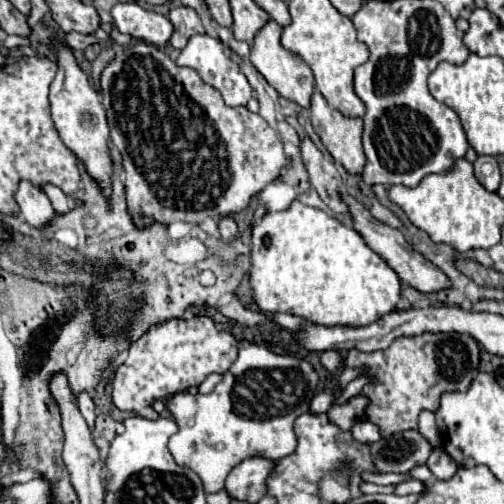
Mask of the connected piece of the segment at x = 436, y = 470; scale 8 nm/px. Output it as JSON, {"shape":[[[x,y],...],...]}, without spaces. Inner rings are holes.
{"shape":[[[437,447],[437,449],[429,455],[427,467],[431,469],[433,477],[439,479],[439,481],[451,479],[451,477],[457,473],[457,463],[453,463],[451,455],[449,455],[443,447]]]}

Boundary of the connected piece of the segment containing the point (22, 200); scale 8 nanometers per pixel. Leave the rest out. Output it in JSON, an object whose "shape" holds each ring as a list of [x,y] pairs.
{"shape":[[[19,181],[19,187],[15,191],[15,201],[19,205],[21,217],[35,227],[47,225],[47,221],[55,213],[47,195],[39,187],[35,187],[31,181]]]}

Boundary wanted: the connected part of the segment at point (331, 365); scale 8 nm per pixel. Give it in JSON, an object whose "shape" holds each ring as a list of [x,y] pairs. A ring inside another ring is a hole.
{"shape":[[[327,350],[321,353],[320,356],[321,364],[330,372],[336,371],[343,360],[338,351]]]}

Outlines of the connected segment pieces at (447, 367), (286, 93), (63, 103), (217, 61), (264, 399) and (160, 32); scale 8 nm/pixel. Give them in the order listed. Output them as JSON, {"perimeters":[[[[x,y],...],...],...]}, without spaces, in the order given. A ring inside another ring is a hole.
{"perimeters":[[[[421,333],[415,337],[401,337],[395,339],[385,351],[349,351],[347,359],[345,359],[347,367],[361,367],[367,365],[369,373],[375,375],[375,383],[365,385],[363,387],[363,395],[367,395],[371,399],[369,407],[367,407],[367,419],[373,421],[375,425],[379,425],[383,435],[393,435],[399,431],[407,431],[407,429],[417,429],[417,415],[423,409],[435,411],[439,397],[443,391],[465,391],[469,387],[469,383],[473,381],[473,375],[477,373],[477,365],[479,365],[479,345],[471,335],[461,335],[461,333]]],[[[269,19],[261,31],[255,35],[253,39],[253,45],[251,45],[251,63],[255,65],[255,69],[265,77],[265,81],[275,87],[279,91],[279,95],[283,95],[285,99],[289,101],[295,101],[297,105],[301,107],[309,107],[309,99],[311,99],[311,93],[313,93],[313,87],[315,87],[315,79],[313,79],[313,73],[309,69],[309,65],[295,53],[287,51],[279,37],[281,37],[281,25],[277,25],[273,19]]],[[[65,45],[57,47],[57,75],[49,89],[51,117],[61,141],[83,161],[89,177],[99,185],[101,193],[111,199],[113,193],[113,153],[109,147],[109,127],[99,93],[89,85],[87,75],[75,63],[73,51]]],[[[193,35],[193,37],[187,41],[187,45],[185,45],[185,49],[181,51],[181,55],[177,57],[177,65],[195,69],[195,71],[199,73],[199,77],[201,77],[207,85],[217,87],[217,91],[223,95],[227,107],[247,105],[247,101],[253,97],[253,89],[251,89],[247,77],[243,75],[239,63],[235,63],[235,61],[231,59],[227,47],[225,47],[219,39],[215,39],[215,37],[211,37],[211,35]]],[[[243,339],[239,343],[237,361],[233,363],[233,367],[229,367],[229,371],[223,375],[223,381],[209,395],[177,393],[167,401],[167,409],[179,425],[179,431],[169,439],[169,451],[175,457],[177,465],[197,471],[197,475],[203,479],[203,487],[207,493],[217,493],[225,487],[229,471],[237,467],[243,459],[261,455],[279,461],[295,451],[297,437],[293,433],[293,421],[297,419],[297,415],[301,415],[301,411],[309,411],[317,383],[319,375],[307,359],[277,355],[265,345]]],[[[135,1],[113,5],[111,15],[115,27],[121,33],[129,33],[135,39],[145,39],[147,43],[153,43],[157,47],[163,47],[173,33],[173,25],[167,17],[155,11],[147,11]]]]}

